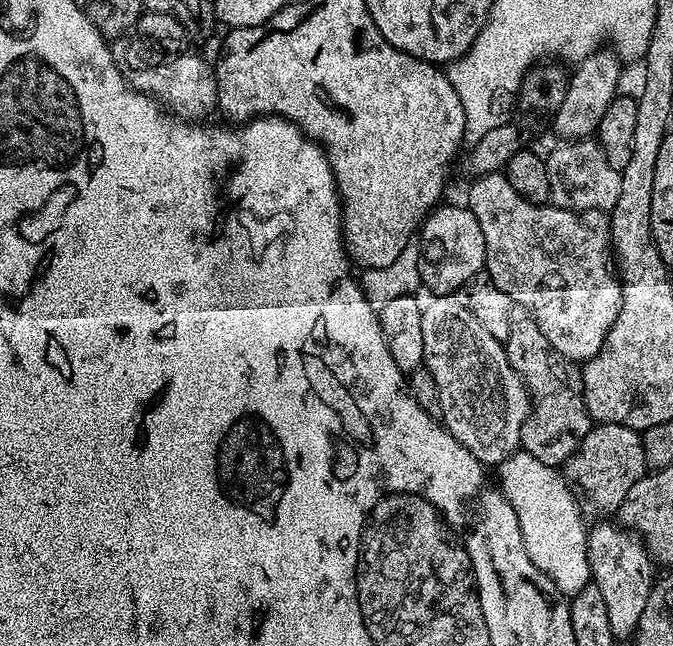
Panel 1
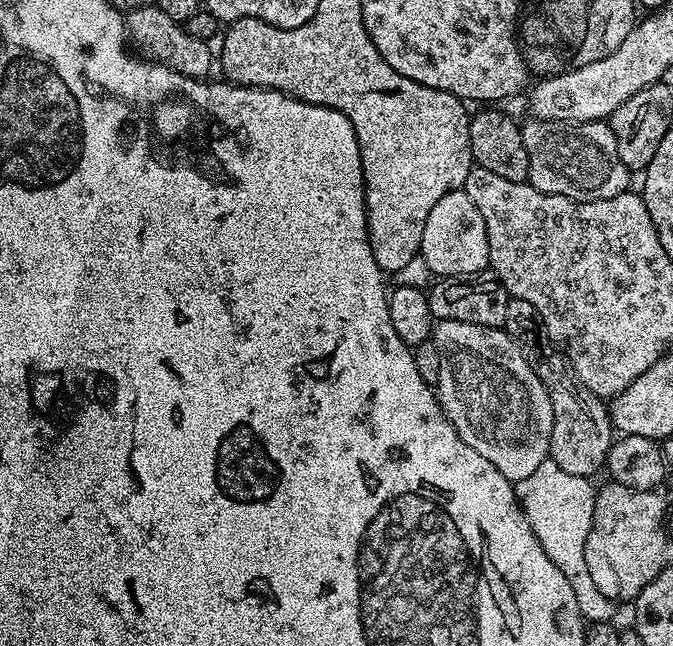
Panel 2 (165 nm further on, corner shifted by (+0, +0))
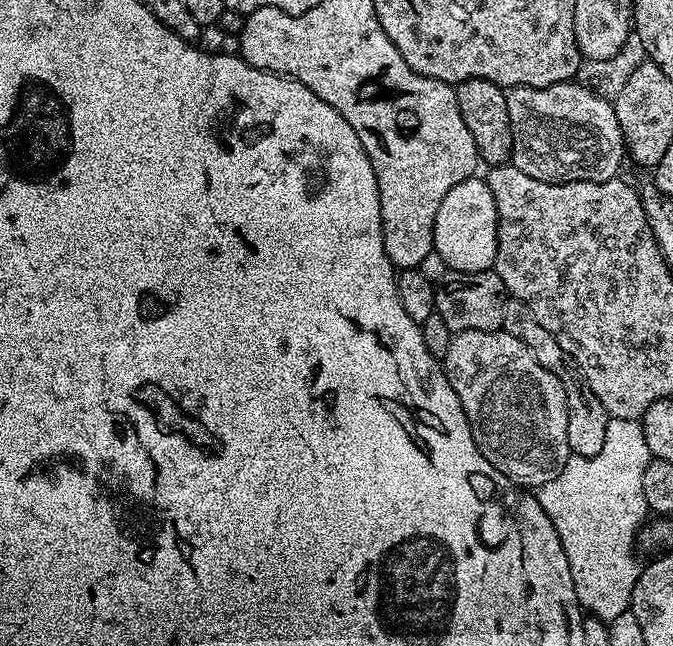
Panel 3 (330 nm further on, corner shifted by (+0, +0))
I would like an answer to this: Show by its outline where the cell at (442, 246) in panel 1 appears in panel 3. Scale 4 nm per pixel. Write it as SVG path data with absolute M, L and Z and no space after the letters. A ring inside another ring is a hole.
M473 174L468 176L458 186L442 198L442 206L438 206L438 214L434 217L434 242L432 247L446 262L446 266L454 272L486 272L496 263L498 254L498 210L494 206L494 194L490 194L487 179Z

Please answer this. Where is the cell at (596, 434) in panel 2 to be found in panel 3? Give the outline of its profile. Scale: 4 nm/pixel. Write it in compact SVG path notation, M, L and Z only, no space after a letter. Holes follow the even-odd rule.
M509 298L502 310L502 322L504 323L503 331L514 334L514 338L521 340L534 354L534 358L538 358L541 366L551 368L552 373L562 382L568 403L566 438L568 439L569 453L573 456L598 454L598 450L602 450L602 445L606 442L609 414L602 406L602 402L598 402L598 398L594 398L594 394L584 383L584 378L580 375L576 365L565 356L562 346L558 346L554 334L550 334L550 330L546 330L546 326L542 326L542 322L538 322L538 318L534 318L530 306L526 306L526 302L521 300Z

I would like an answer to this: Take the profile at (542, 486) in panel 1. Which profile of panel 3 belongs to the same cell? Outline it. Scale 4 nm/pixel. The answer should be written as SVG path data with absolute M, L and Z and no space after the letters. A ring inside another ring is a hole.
M609 419L602 450L593 456L569 455L566 466L562 466L559 474L550 478L550 482L546 482L535 493L536 501L542 510L546 510L546 518L550 518L550 522L554 522L554 530L558 530L562 550L566 550L574 599L587 615L596 616L605 622L618 618L618 614L629 611L632 606L634 586L642 567L641 561L636 561L638 533L650 516L646 494L642 490L642 474L646 472L651 459L653 457L646 446L646 434L642 434L640 420Z

